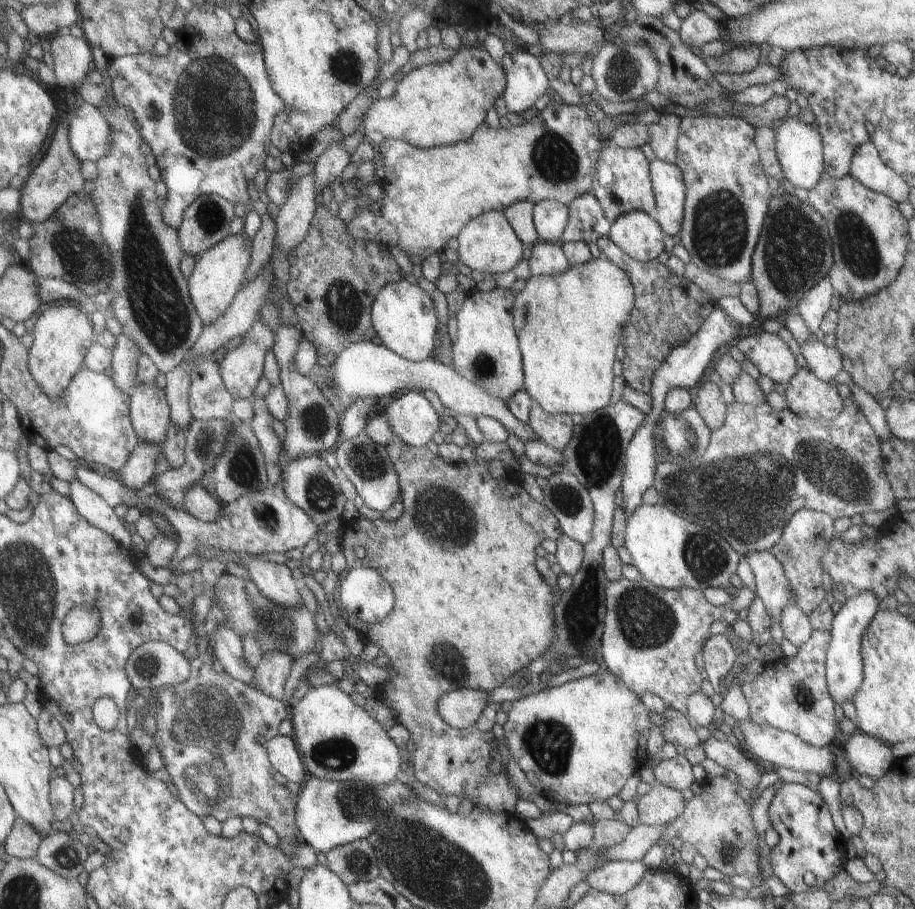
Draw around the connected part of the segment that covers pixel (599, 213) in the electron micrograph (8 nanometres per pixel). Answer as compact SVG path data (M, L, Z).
M589 193L577 197L566 206L569 220L558 244L581 241L589 245L597 243L609 232L612 223L606 221L603 211Z

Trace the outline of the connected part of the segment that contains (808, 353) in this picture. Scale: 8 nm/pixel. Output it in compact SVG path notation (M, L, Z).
M817 340L797 342L807 366L822 381L833 380L843 370L843 359L837 347L830 348Z

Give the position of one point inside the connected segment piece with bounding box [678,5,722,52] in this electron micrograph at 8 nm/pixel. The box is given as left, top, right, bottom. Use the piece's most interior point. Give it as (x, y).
(697, 29)

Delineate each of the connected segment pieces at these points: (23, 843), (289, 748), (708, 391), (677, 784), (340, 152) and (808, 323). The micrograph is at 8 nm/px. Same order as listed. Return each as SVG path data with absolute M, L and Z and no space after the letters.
M19 817L6 840L5 848L10 858L32 859L40 851L44 840L45 836L42 833L36 831L23 817Z
M279 735L269 743L273 768L293 783L301 784L308 774L303 755L294 736Z
M709 381L696 392L694 409L710 431L722 427L727 416L727 405L719 386Z
M677 754L672 759L662 760L653 770L657 781L679 792L691 788L696 782L692 766L684 755Z
M334 143L328 150L318 158L315 174L317 177L317 187L321 194L326 186L331 186L338 178L342 179L344 170L352 164L352 154L348 148L341 143Z
M826 277L796 300L795 312L802 318L806 329L814 335L820 327L822 318L831 310L830 303L836 292Z

